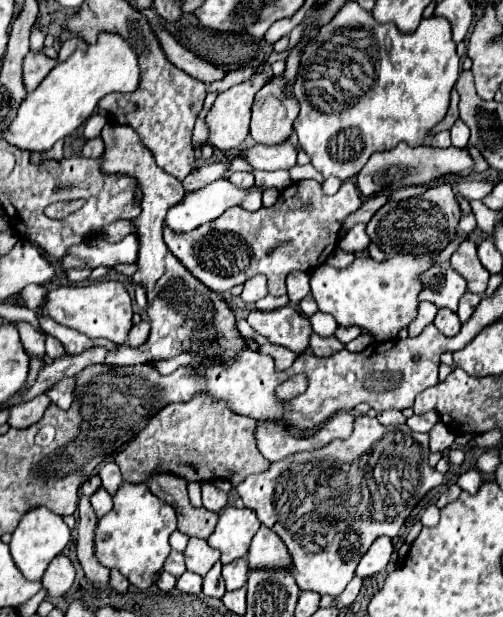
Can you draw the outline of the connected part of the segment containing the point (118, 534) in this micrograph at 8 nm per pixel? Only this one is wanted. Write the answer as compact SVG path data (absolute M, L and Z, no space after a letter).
M122 484L118 488L118 492L112 496L114 500L114 508L98 520L98 526L94 530L94 552L96 558L106 566L106 568L118 568L132 586L144 590L148 586L152 586L154 576L162 570L164 560L170 554L170 544L168 538L170 534L176 530L176 512L170 504L166 504L164 500L160 500L158 496L154 496L146 484Z

